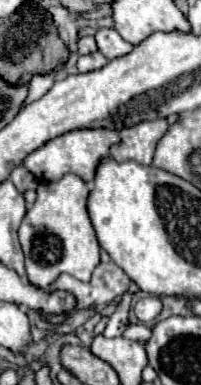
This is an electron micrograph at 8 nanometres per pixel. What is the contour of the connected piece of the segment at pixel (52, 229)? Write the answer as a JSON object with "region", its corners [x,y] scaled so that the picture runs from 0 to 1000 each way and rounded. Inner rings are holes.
{"region":[[[328,452],[289,473],[199,478],[169,535],[129,551],[90,613],[129,665],[129,706],[159,738],[239,748],[299,712],[348,712],[448,732],[468,696],[498,686],[498,634],[428,540],[448,494],[378,452]]]}

